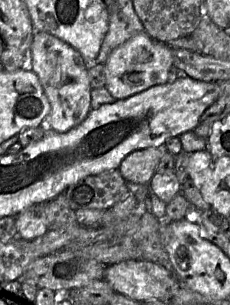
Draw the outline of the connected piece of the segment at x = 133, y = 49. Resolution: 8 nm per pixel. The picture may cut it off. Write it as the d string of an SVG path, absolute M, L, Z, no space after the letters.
M145 31L138 33L111 51L105 64L105 88L115 98L122 100L152 86L169 81L174 63L173 49L152 39Z

